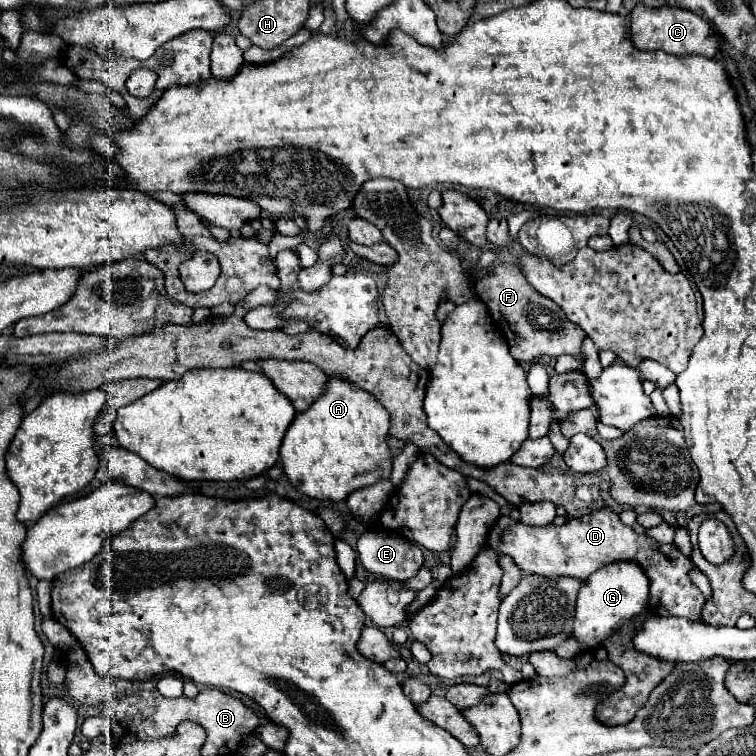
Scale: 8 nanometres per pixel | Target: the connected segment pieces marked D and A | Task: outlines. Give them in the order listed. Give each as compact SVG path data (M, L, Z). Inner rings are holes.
M600 506L598 510L580 518L570 518L562 526L528 526L512 520L510 516L500 516L488 534L486 546L498 554L510 556L522 574L572 576L580 580L586 580L608 562L636 560L650 578L650 608L660 616L666 608L670 616L700 620L700 610L706 600L688 578L688 570L692 568L690 558L680 554L674 544L658 544L646 534L636 534L634 528L624 526L618 514L608 506Z
M328 376L326 382L328 384L324 386L324 394L320 394L310 404L308 410L298 412L296 418L292 420L280 446L280 458L282 458L282 466L288 480L302 494L310 498L340 502L340 500L346 500L350 490L368 486L376 482L378 478L390 478L392 454L388 452L388 444L386 444L390 418L384 406L380 406L380 402L372 398L372 394L356 388L352 382L346 382L342 376L334 376L334 378Z

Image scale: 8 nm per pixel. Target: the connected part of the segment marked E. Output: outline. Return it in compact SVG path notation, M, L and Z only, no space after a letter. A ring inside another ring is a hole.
M370 530L360 536L356 550L368 572L388 580L408 580L424 564L422 550L398 534Z

